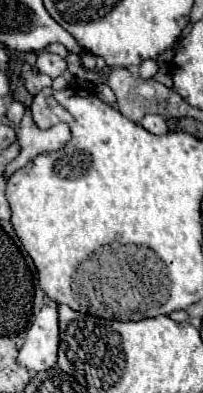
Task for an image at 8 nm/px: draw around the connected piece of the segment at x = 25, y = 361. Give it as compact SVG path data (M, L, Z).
M45 306L29 328L25 344L19 350L17 362L29 372L43 372L57 364L59 348L59 328L57 328L57 308Z

